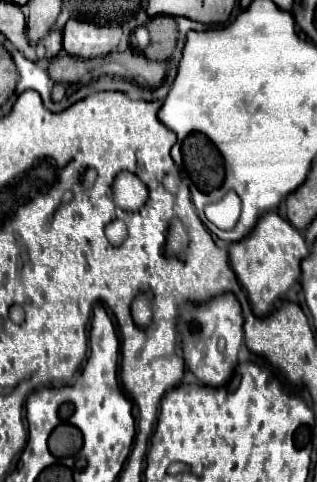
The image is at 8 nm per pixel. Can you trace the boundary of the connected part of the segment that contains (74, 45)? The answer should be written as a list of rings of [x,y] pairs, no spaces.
[[[69,19],[63,27],[63,49],[75,57],[101,57],[117,49],[121,25],[101,25],[81,19]]]

